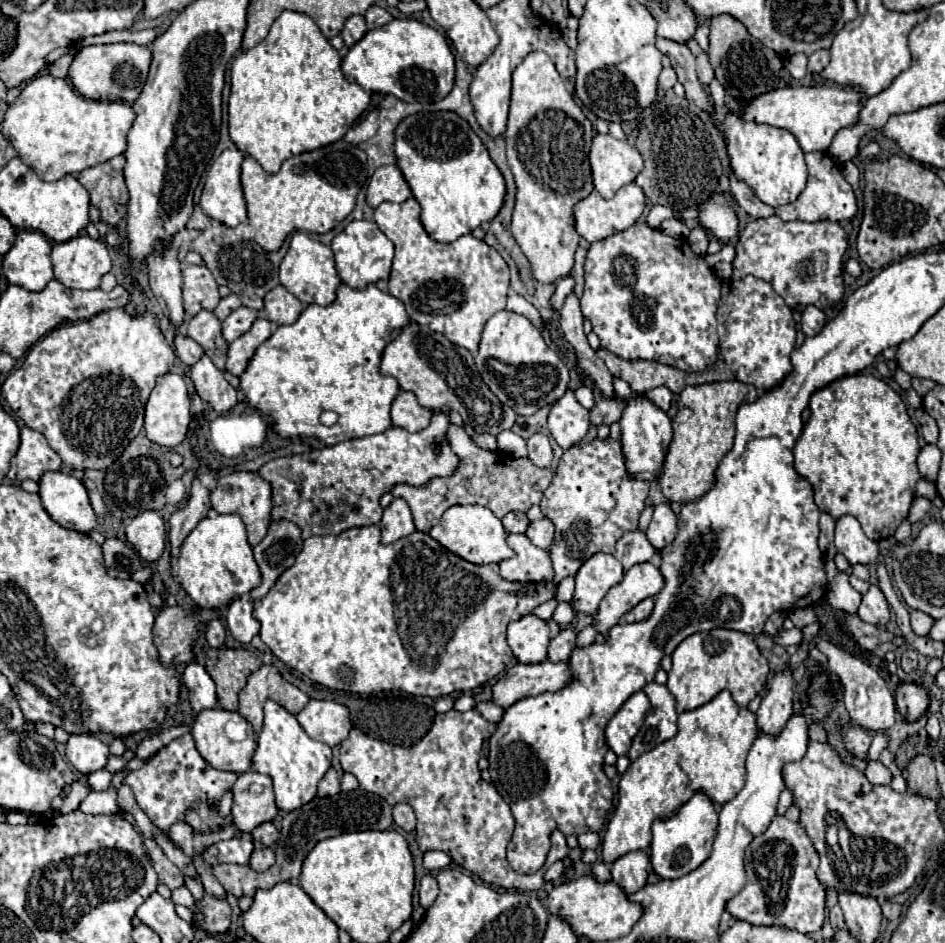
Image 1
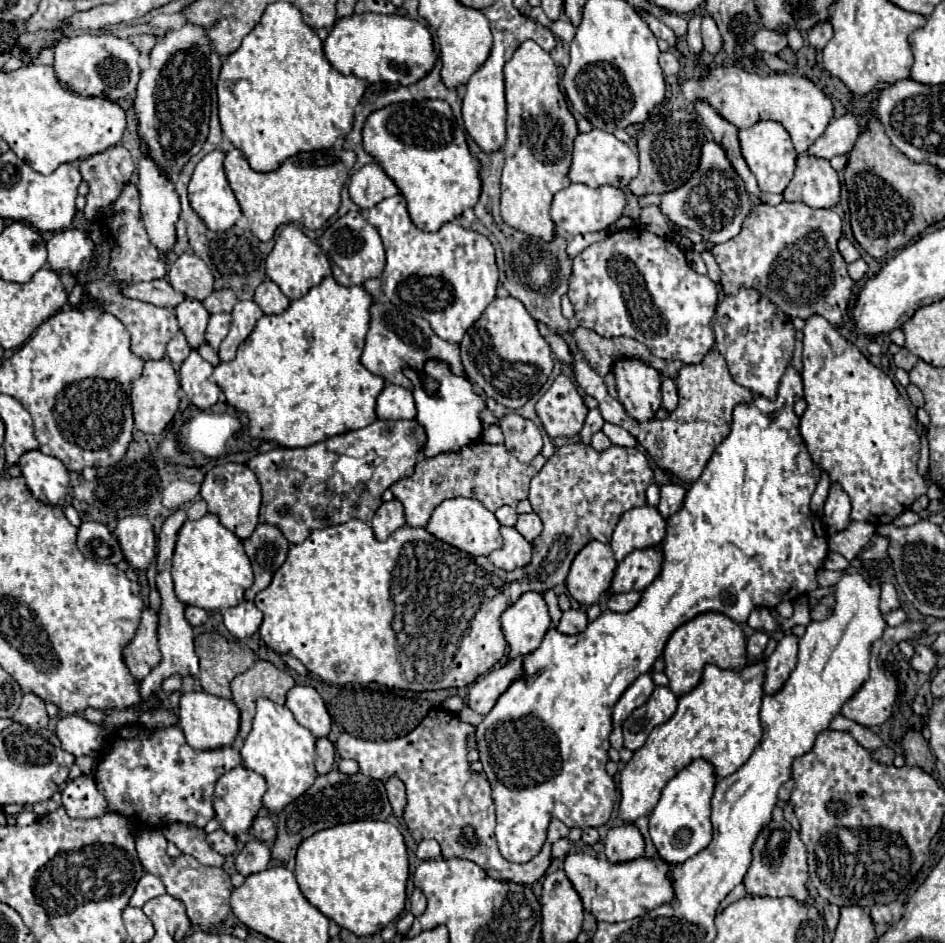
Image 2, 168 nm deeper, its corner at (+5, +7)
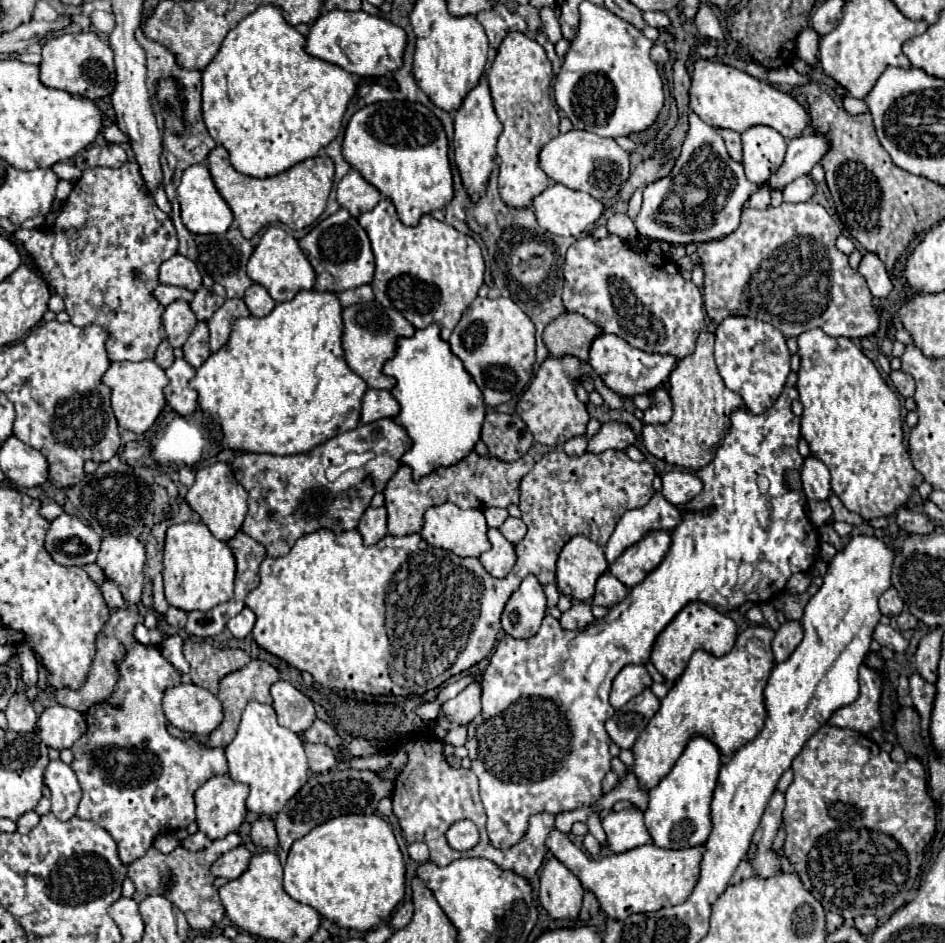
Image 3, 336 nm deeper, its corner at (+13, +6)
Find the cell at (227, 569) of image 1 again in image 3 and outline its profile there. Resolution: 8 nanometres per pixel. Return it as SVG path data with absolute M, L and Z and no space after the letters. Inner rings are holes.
M184 522L170 526L164 542L164 592L170 606L192 612L210 610L234 594L236 558L226 542L212 536L208 526Z

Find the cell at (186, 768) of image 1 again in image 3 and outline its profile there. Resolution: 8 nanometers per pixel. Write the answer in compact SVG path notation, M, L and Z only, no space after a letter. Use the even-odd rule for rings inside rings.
M136 644L128 650L124 662L120 664L120 682L116 684L112 698L88 708L88 732L84 738L80 738L80 742L76 742L76 746L70 748L74 754L72 770L76 772L82 786L78 816L98 822L110 832L110 836L118 844L118 854L124 864L130 864L136 858L144 856L160 830L172 832L196 822L194 792L208 778L228 774L228 760L224 748L210 748L196 738L178 740L168 734L166 716L162 712L162 698L168 688L174 688L178 684L180 674L160 654L158 648Z

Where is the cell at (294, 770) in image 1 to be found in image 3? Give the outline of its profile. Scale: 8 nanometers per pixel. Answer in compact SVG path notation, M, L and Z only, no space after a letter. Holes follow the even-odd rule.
M248 702L238 732L224 750L228 758L230 778L250 784L246 806L260 816L276 816L308 780L308 760L300 736L280 726L274 708L268 704Z

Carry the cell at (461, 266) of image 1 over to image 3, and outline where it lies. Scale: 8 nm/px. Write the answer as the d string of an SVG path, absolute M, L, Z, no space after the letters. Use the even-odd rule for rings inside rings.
M382 198L374 210L364 212L358 222L368 232L374 250L372 288L376 300L386 308L392 306L400 310L418 330L428 324L438 324L440 338L448 342L462 312L484 284L484 258L476 240L446 222L438 222L430 214L422 218L420 226L404 226L388 198Z

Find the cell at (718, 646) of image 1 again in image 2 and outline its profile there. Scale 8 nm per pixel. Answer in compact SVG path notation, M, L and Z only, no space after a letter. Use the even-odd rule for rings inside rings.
M700 613L692 621L680 625L668 639L664 649L664 663L666 663L666 677L670 679L670 691L680 697L692 691L700 679L706 663L714 663L722 669L740 671L746 667L746 637L744 631L736 621L732 621L724 613Z

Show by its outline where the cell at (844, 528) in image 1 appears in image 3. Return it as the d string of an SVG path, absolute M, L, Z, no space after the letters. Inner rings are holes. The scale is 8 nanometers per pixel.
M810 456L804 460L802 466L802 486L808 500L828 500L832 494L830 488L830 470L818 458Z

